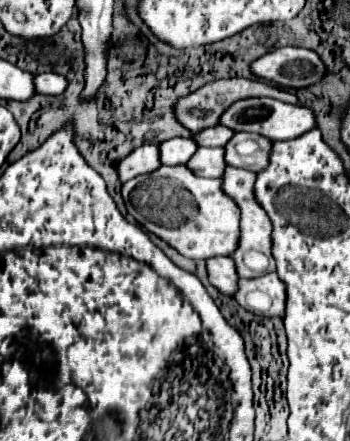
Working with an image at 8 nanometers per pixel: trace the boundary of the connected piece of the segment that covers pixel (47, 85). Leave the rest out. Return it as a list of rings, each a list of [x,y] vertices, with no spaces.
[[[44,72],[34,76],[34,86],[38,86],[38,94],[58,96],[68,88],[68,80],[56,72]]]

